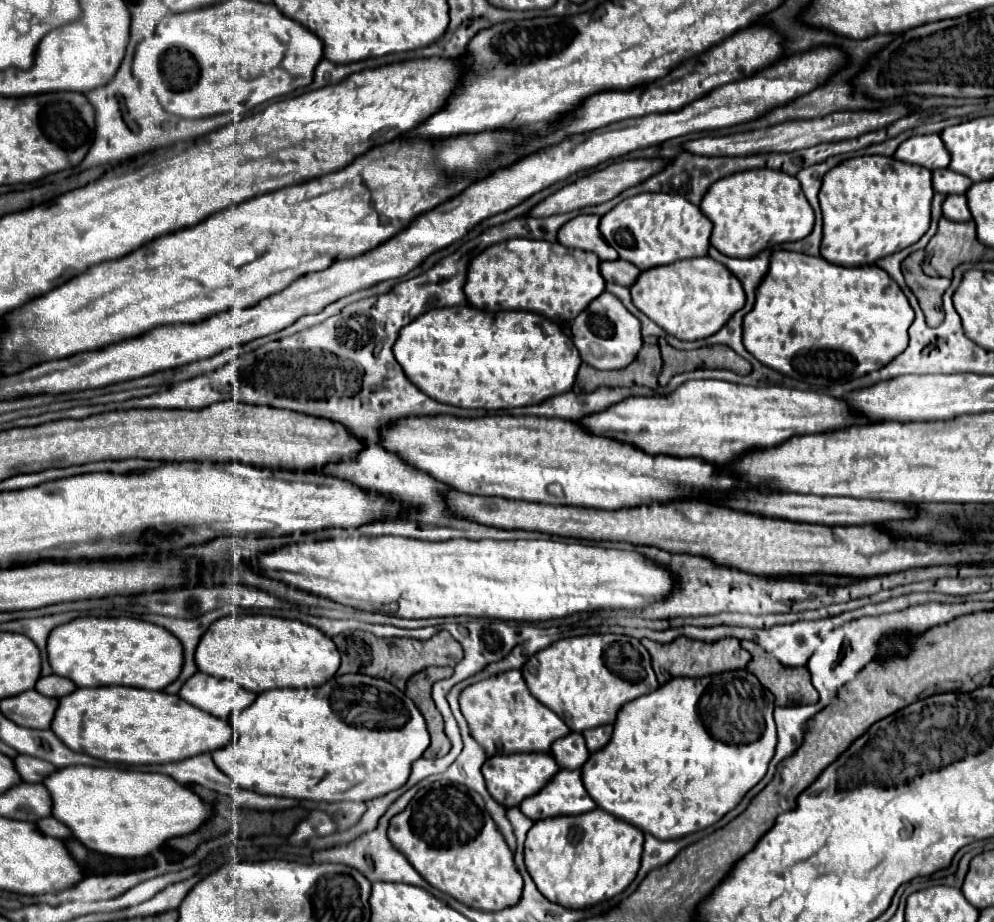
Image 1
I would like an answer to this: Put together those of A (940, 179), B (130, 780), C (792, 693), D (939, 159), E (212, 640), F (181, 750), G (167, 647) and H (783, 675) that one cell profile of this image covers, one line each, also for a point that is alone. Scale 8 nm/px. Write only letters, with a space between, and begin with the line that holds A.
A
B
C H
D
E
F
G

